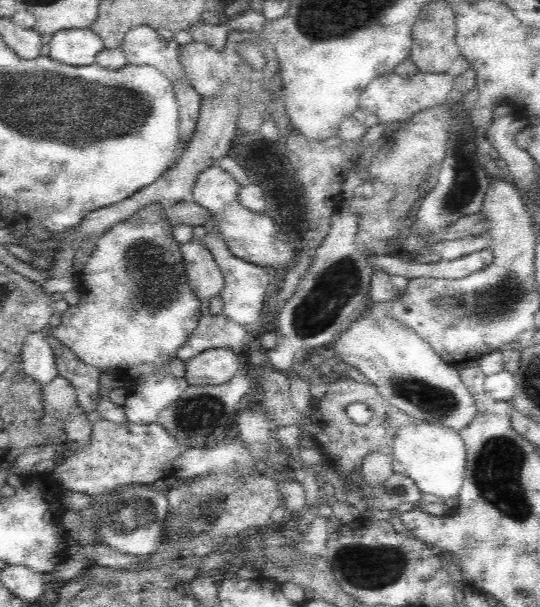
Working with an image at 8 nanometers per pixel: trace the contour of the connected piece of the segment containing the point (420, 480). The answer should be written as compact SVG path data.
M412 420L412 424L404 424L396 438L394 438L394 458L406 466L408 478L416 484L416 488L424 494L434 494L438 498L452 498L458 496L458 492L462 490L464 478L466 478L466 446L464 440L460 438L458 432L454 432L452 428L446 426L432 426L428 422L422 420Z

